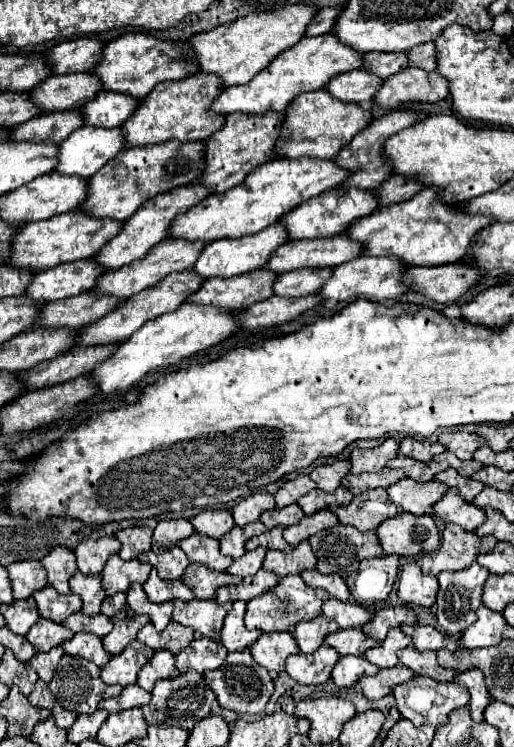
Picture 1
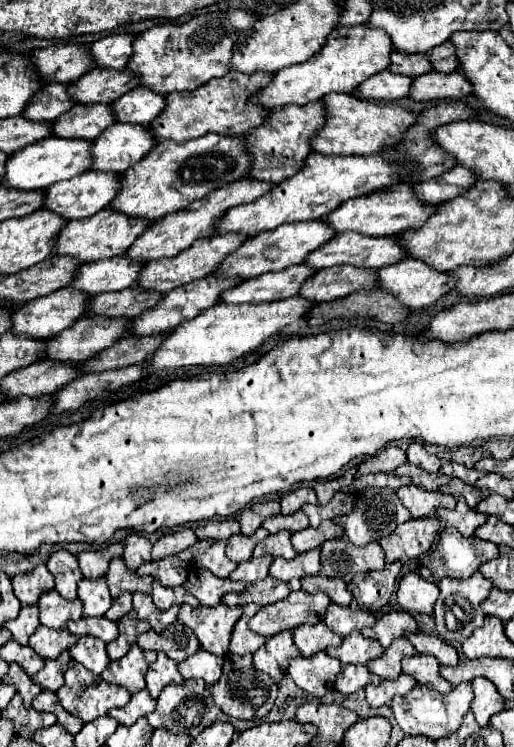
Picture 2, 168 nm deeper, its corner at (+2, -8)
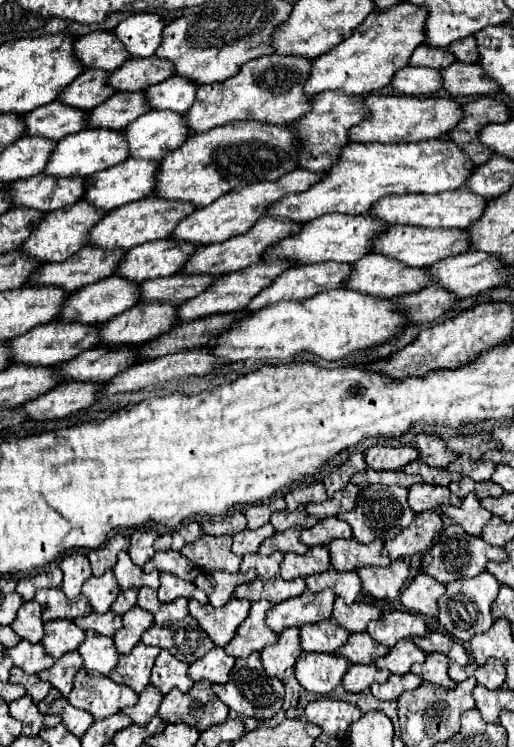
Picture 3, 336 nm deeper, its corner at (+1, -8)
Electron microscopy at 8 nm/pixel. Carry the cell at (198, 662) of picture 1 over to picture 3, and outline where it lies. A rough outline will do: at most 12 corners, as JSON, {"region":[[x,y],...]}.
{"region":[[212,648],[190,664],[194,682],[224,684],[236,658]]}

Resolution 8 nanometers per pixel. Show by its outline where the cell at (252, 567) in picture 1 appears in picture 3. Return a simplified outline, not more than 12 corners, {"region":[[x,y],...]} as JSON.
{"region":[[246,554],[240,572],[256,568],[262,578],[278,574],[284,554]]}

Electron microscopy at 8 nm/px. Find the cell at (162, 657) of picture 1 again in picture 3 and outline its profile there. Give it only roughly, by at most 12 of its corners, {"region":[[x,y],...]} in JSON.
{"region":[[160,650],[150,684],[168,694],[172,688],[188,692],[186,662]]}

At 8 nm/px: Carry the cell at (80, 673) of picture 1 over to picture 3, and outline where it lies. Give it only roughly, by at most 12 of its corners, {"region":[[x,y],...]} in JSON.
{"region":[[82,668],[68,702],[102,720],[138,694]]}

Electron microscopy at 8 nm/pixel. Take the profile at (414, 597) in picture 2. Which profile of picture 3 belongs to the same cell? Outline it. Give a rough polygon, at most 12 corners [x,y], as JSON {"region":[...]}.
{"region":[[418,574],[402,592],[412,614],[436,616],[446,592],[436,578]]}

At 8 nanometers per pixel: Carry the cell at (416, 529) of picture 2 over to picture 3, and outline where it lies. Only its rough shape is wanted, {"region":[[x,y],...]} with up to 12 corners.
{"region":[[434,510],[420,512],[406,530],[384,542],[390,560],[428,550],[442,530]]}

